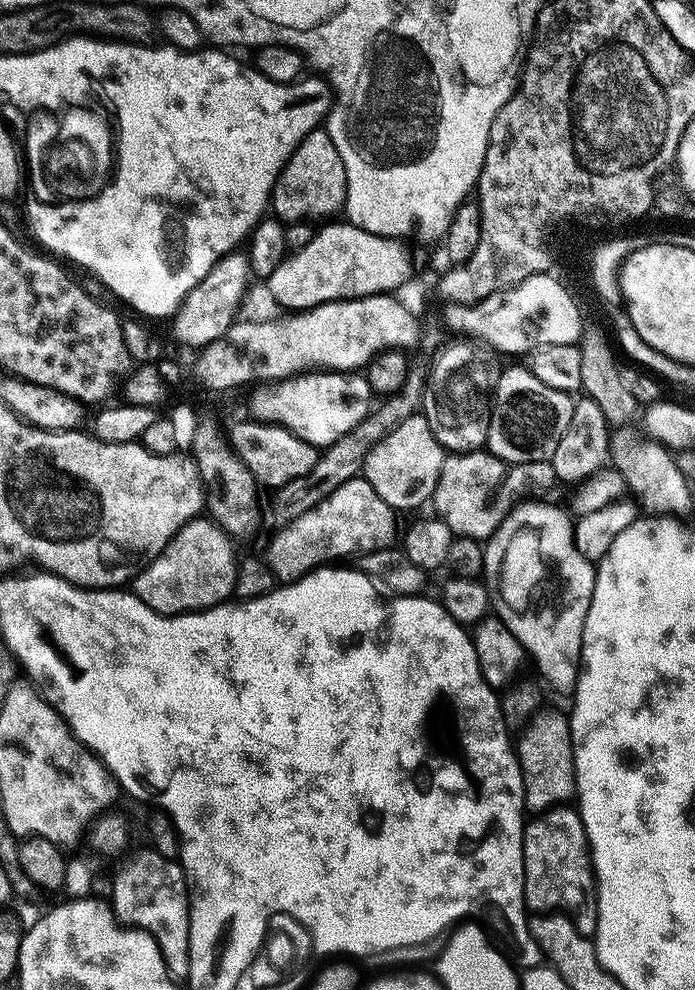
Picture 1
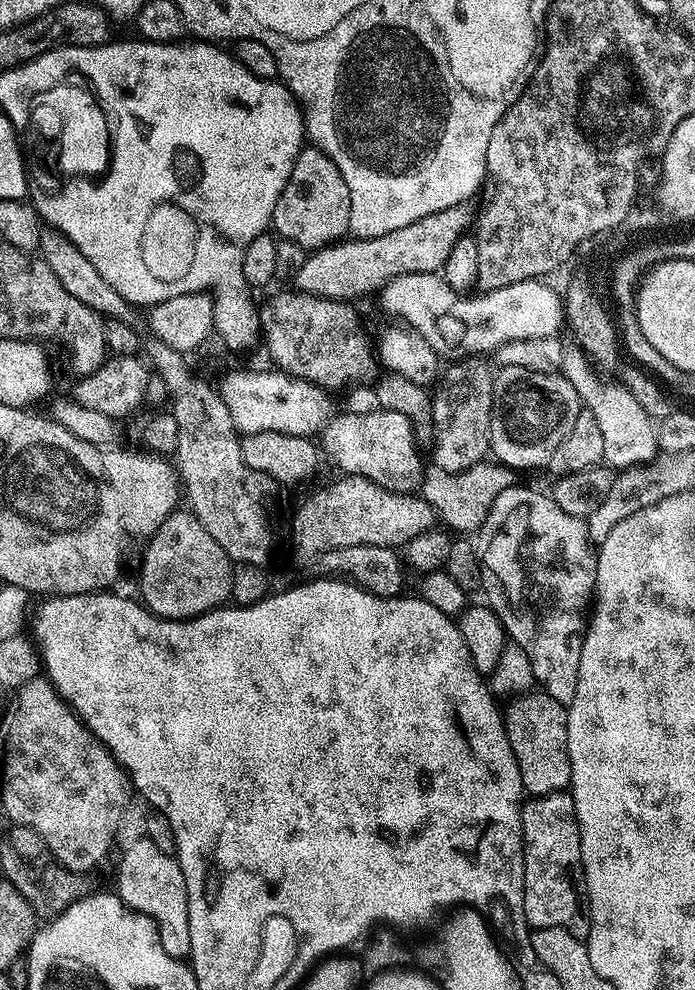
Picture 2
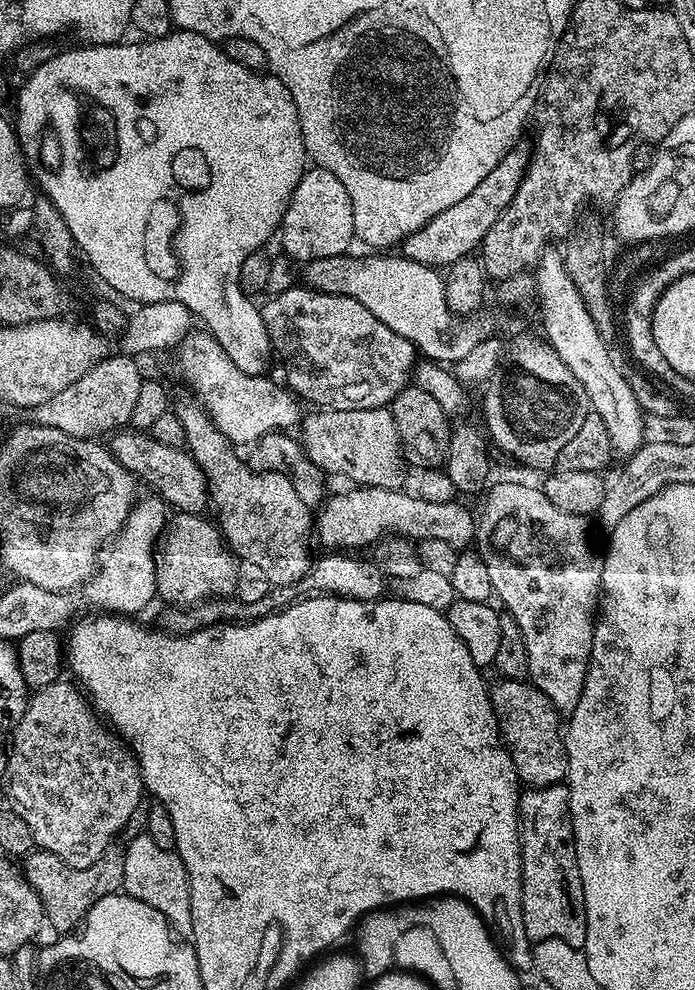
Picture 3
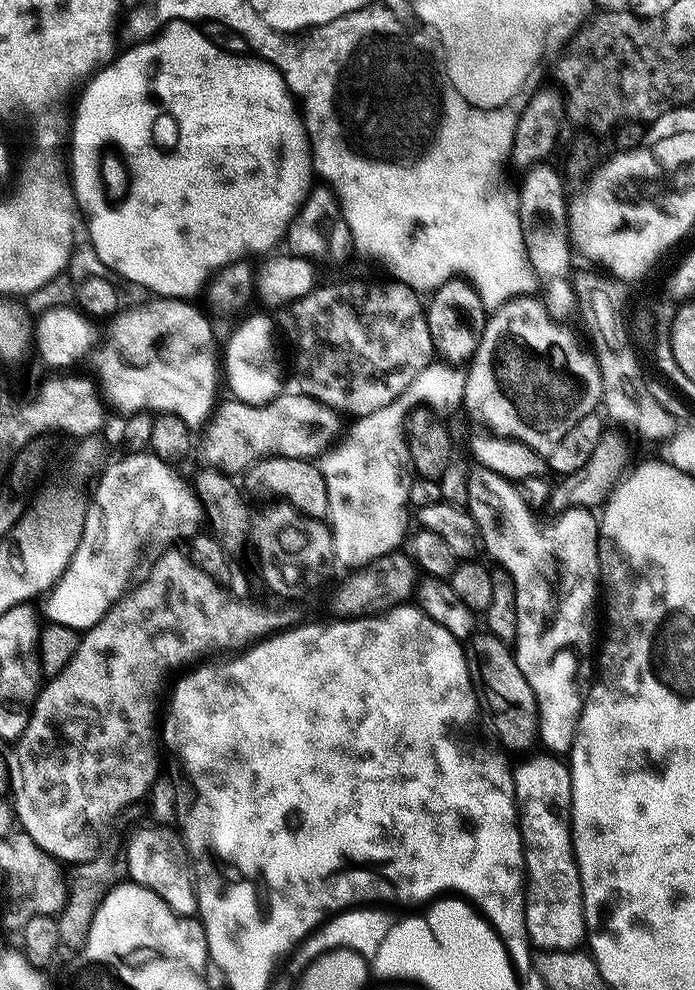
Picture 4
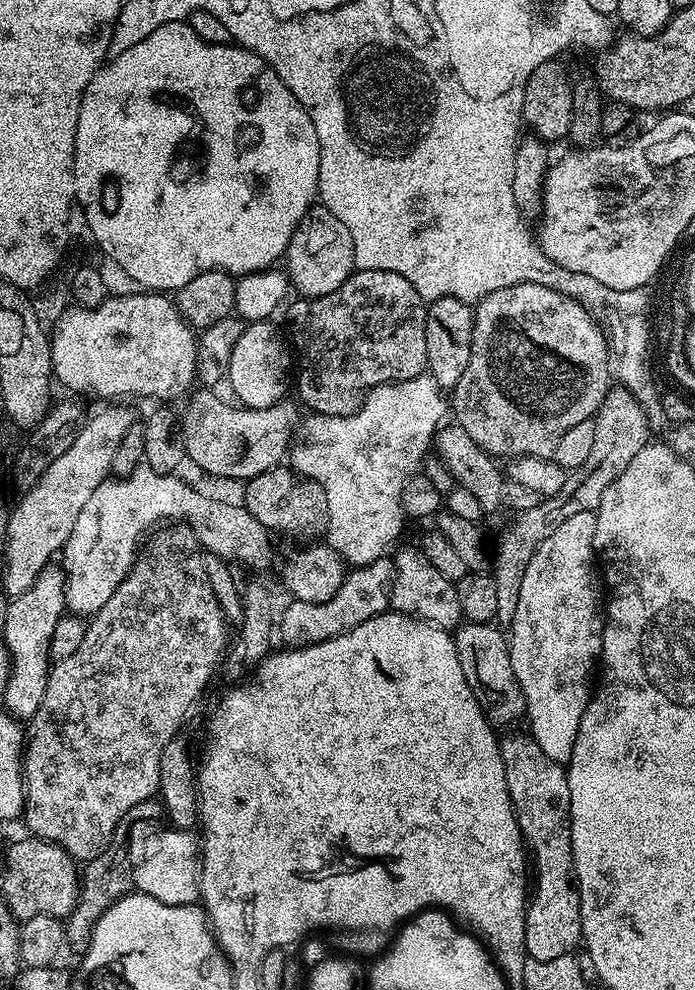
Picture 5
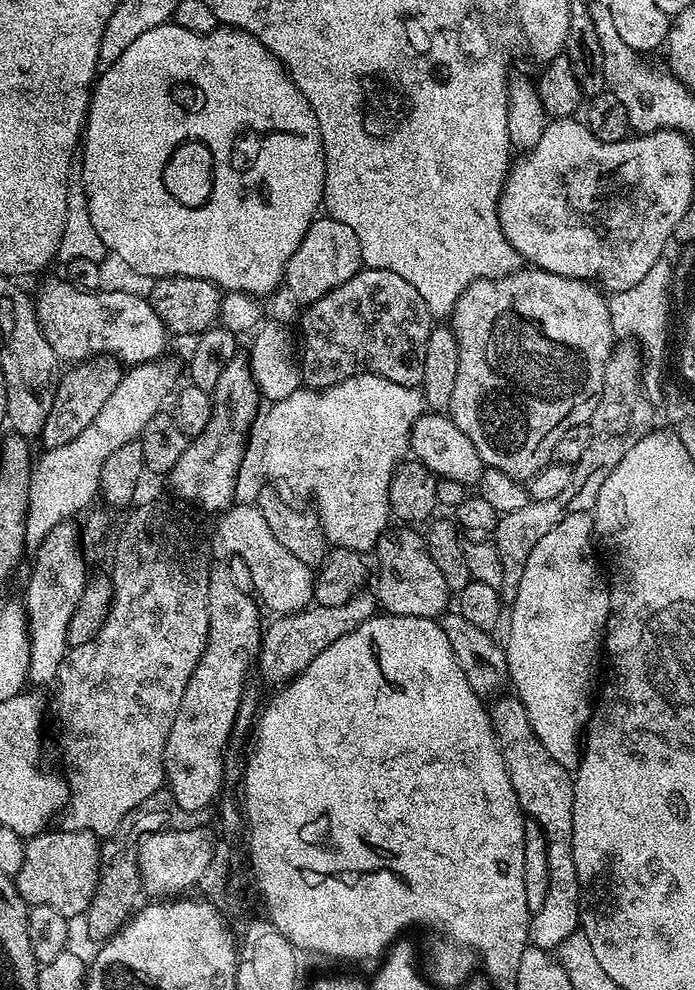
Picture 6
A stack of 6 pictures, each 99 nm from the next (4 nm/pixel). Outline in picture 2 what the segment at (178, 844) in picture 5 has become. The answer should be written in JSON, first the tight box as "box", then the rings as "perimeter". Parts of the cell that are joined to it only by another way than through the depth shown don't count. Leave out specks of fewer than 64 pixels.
{"box":[114,838,190,960],"perimeter":[[[147,838],[134,841],[120,860],[114,891],[126,907],[146,914],[156,923],[162,950],[166,950],[166,954],[170,954],[176,960],[184,960],[189,955],[190,914],[186,878],[175,856],[162,854],[162,850],[158,850],[158,846],[154,846],[154,842]]]}

